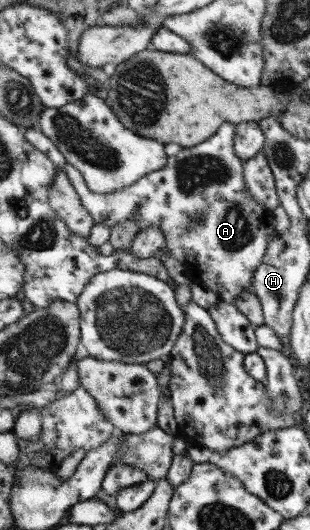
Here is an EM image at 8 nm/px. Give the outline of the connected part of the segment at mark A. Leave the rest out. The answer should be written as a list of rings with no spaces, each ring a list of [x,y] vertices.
[[[223,126],[214,133],[208,140],[201,141],[199,144],[193,145],[189,148],[181,148],[181,150],[175,156],[170,157],[166,167],[163,167],[160,171],[145,175],[141,177],[135,184],[129,185],[126,188],[119,189],[118,192],[112,192],[111,194],[99,194],[96,193],[86,182],[83,173],[77,169],[74,164],[67,162],[65,165],[65,172],[68,174],[72,185],[76,188],[78,194],[83,201],[83,206],[91,213],[91,216],[95,219],[96,223],[103,223],[110,228],[114,227],[117,223],[126,220],[137,221],[141,229],[154,226],[155,228],[162,228],[167,237],[167,245],[173,251],[173,257],[183,264],[183,269],[186,271],[186,277],[191,281],[191,284],[200,285],[213,291],[218,295],[220,301],[228,303],[228,305],[234,305],[238,294],[251,285],[251,277],[254,269],[256,269],[262,261],[266,244],[269,241],[274,241],[276,231],[272,223],[272,210],[264,209],[261,205],[258,205],[245,190],[245,183],[242,177],[243,159],[235,155],[233,150],[233,131],[232,126]]]

